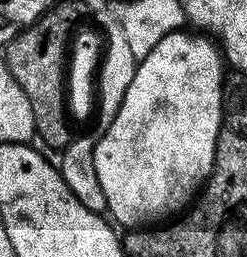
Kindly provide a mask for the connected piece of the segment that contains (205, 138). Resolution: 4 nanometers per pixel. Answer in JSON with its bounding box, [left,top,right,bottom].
[95,32,224,229]

